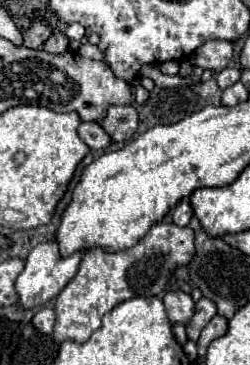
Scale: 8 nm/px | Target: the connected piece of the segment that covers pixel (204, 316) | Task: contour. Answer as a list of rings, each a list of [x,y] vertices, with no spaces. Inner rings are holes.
[[[201,298],[197,304],[195,304],[195,314],[191,318],[191,322],[187,324],[187,336],[197,342],[199,340],[199,334],[201,330],[207,326],[207,322],[215,316],[217,308],[215,304],[209,300],[209,298]]]

